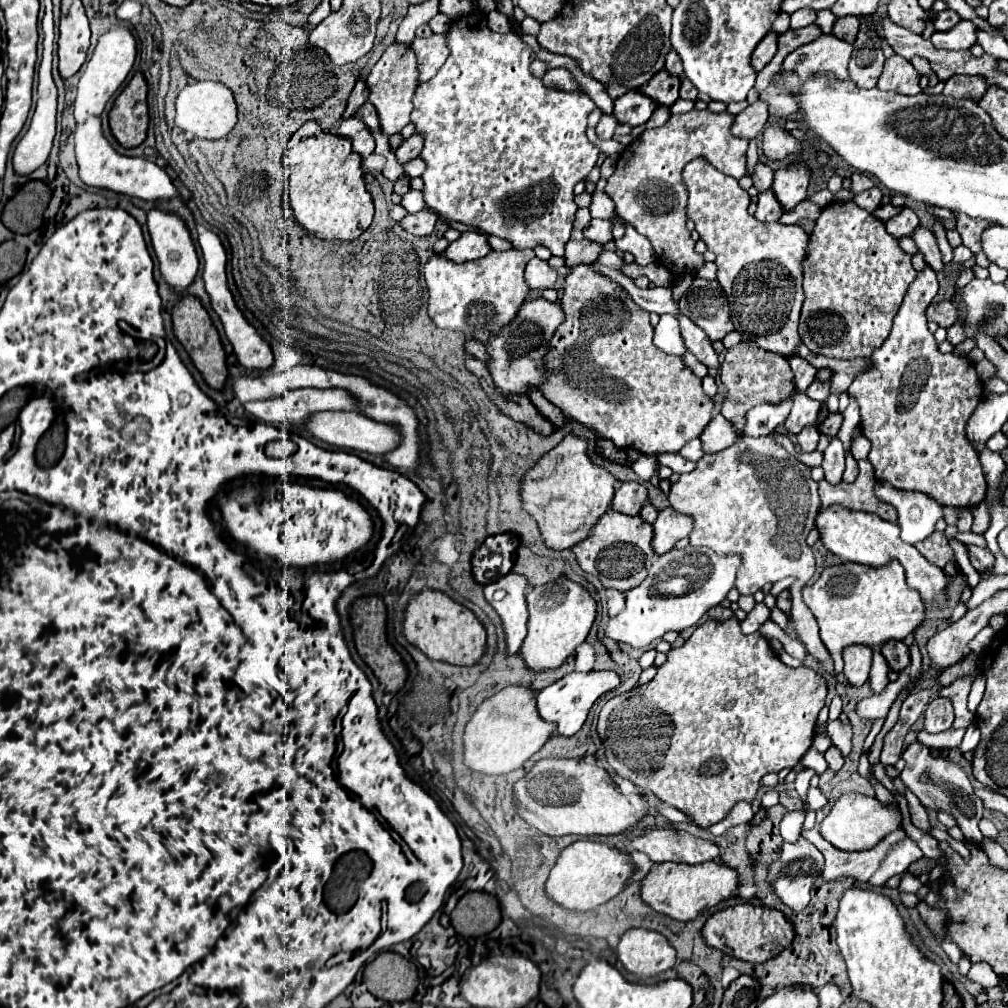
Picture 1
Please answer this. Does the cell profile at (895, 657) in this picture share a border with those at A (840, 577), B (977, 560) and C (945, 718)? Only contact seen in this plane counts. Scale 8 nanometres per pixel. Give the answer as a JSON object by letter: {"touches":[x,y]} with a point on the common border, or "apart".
{"A":{"touches":[892,639]},"B":"apart","C":"apart"}

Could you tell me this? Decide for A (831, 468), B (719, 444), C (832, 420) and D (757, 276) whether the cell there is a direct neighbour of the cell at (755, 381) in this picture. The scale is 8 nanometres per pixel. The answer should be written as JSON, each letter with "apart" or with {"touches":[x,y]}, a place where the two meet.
{"A":"apart","B":{"touches":[730,423]},"C":"apart","D":{"touches":[765,350]}}

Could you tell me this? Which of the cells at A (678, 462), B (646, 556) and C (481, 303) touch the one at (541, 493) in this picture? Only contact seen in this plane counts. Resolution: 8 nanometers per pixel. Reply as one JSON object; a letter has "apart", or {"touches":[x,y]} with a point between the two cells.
{"A":"apart","B":{"touches":[589,531]},"C":"apart"}

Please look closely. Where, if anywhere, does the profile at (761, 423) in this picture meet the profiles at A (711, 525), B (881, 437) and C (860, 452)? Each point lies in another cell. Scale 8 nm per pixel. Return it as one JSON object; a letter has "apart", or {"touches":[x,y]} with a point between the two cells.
{"A":{"touches":[755,436]},"B":"apart","C":"apart"}

